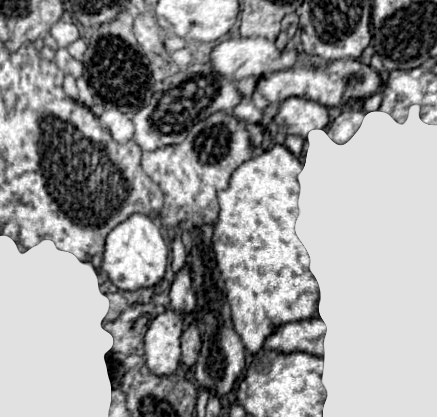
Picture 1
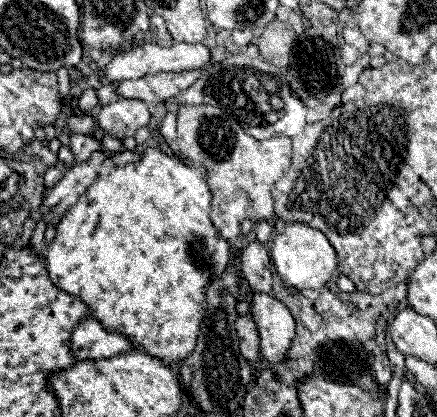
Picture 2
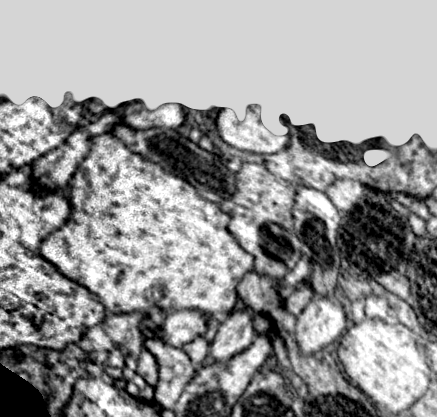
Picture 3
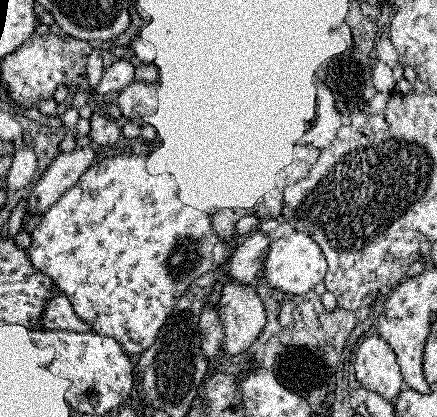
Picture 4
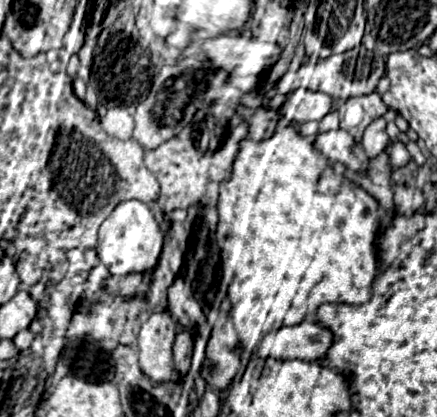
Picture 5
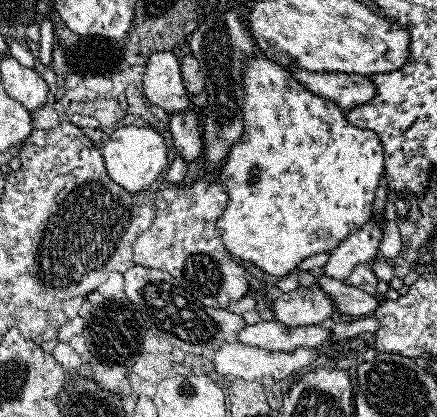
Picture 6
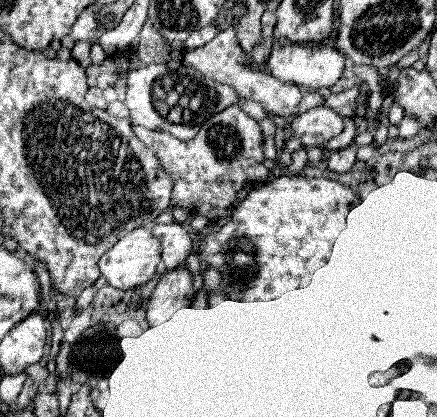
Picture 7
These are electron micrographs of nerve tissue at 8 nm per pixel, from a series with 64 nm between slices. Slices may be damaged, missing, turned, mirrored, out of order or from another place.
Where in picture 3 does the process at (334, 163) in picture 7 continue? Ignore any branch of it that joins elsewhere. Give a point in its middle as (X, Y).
(148, 366)

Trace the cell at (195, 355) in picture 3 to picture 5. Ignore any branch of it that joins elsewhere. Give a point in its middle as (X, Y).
(330, 122)

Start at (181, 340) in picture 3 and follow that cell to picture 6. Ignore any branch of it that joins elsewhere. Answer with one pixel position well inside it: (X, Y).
(358, 247)

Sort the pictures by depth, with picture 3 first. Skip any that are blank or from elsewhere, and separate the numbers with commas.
3, 5, 1, 6, 2, 4, 7

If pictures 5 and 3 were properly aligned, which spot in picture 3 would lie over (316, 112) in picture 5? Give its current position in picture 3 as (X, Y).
(214, 340)

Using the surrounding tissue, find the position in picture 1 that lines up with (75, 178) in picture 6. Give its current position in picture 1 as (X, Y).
(73, 237)

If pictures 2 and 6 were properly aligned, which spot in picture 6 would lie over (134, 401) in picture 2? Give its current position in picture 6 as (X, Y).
(314, 23)

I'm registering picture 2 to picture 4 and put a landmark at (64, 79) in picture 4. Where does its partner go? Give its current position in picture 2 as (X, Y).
(39, 113)

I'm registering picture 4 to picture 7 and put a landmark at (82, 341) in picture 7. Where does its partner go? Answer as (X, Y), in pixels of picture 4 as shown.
(320, 357)

